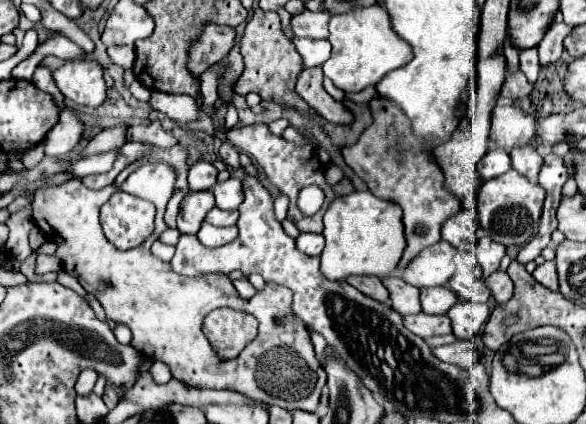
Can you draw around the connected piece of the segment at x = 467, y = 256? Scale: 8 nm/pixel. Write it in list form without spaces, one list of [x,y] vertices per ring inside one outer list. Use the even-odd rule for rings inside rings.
[[[440,241],[438,245],[432,245],[418,253],[420,257],[406,267],[402,273],[402,279],[414,287],[420,287],[420,293],[424,287],[448,287],[448,281],[460,271],[470,269],[472,275],[476,271],[476,279],[482,279],[481,267],[471,252],[463,252],[463,259],[456,259],[458,250],[446,241]]]

